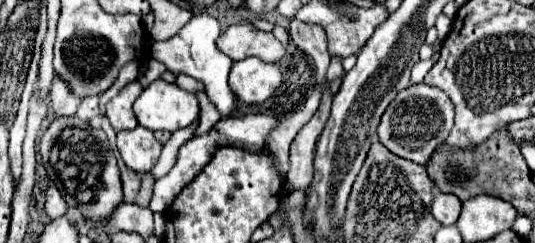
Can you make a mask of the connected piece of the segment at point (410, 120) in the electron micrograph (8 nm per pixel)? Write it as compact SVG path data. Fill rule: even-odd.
M417 83L407 89L403 89L387 107L387 111L381 117L377 135L379 141L395 155L425 165L431 151L439 147L447 139L447 133L453 127L453 115L455 107L453 101L439 91L439 87L431 87L427 83Z

